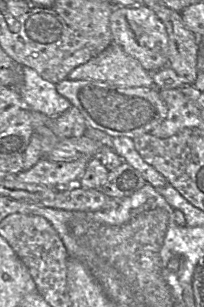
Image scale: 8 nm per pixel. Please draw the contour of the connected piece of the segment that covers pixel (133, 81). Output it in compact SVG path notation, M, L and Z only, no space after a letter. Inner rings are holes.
M116 44L76 67L67 78L101 81L122 87L154 87L153 72L144 69L138 60Z

